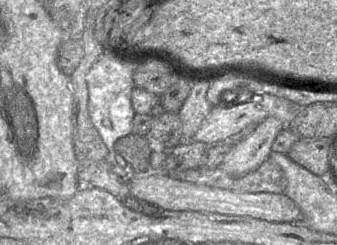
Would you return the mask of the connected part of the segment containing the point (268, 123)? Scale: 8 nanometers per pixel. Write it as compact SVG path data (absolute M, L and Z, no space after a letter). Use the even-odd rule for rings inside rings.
M266 118L251 135L232 146L218 168L232 177L242 177L256 170L269 158L273 141L284 128L281 120Z

